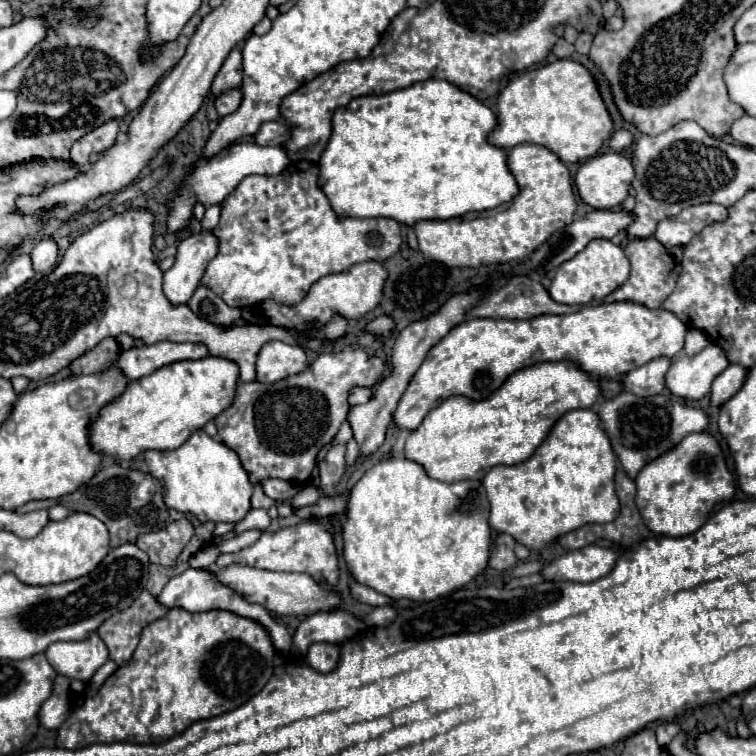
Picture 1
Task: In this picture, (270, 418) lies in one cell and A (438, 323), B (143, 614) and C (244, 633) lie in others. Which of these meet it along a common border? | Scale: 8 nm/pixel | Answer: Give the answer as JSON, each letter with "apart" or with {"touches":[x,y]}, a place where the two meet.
{"A":{"touches":[381,380]},"B":"apart","C":"apart"}

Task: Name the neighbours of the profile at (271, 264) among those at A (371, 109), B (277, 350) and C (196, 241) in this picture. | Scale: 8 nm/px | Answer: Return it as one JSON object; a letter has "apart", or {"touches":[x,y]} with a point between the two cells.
{"A":{"touches":[350,216]},"B":"apart","C":{"touches":[211,258]}}

